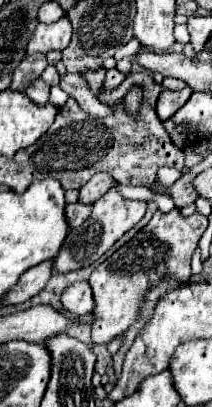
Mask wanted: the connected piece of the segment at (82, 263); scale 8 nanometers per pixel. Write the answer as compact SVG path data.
M112 188L110 192L106 192L106 196L102 196L102 200L94 202L86 224L82 224L82 226L78 226L78 228L68 232L60 252L52 260L54 272L62 272L64 274L64 272L80 270L80 268L86 268L86 266L98 262L98 258L102 254L106 254L130 228L134 228L142 220L144 212L146 212L146 202L122 198L116 192L116 188Z

